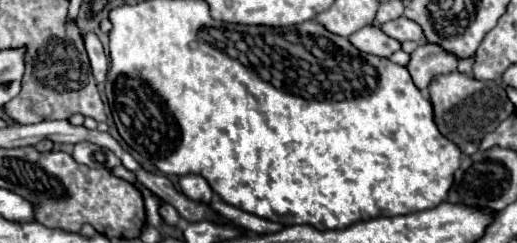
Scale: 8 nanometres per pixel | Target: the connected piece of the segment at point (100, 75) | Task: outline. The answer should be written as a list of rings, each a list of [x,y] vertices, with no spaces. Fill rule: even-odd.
[[[95,33],[83,35],[83,41],[85,41],[89,61],[91,61],[93,77],[95,77],[97,83],[101,83],[101,81],[105,81],[105,75],[107,75],[107,57],[105,57],[103,45],[101,45],[101,41],[99,41],[99,37]]]

